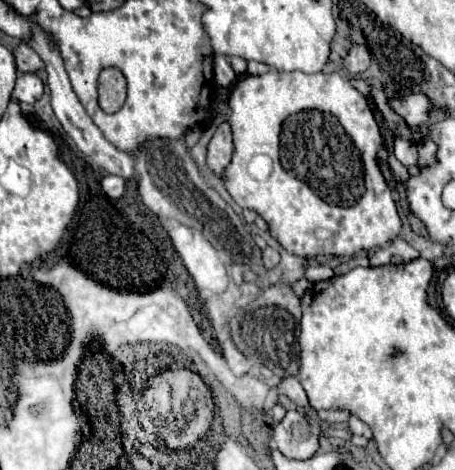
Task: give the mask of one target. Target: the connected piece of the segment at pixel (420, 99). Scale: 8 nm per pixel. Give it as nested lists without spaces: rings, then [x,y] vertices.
[[[412,94],[404,98],[396,98],[390,102],[392,108],[406,118],[408,126],[420,126],[422,122],[428,120],[430,112],[430,100],[424,94]]]

